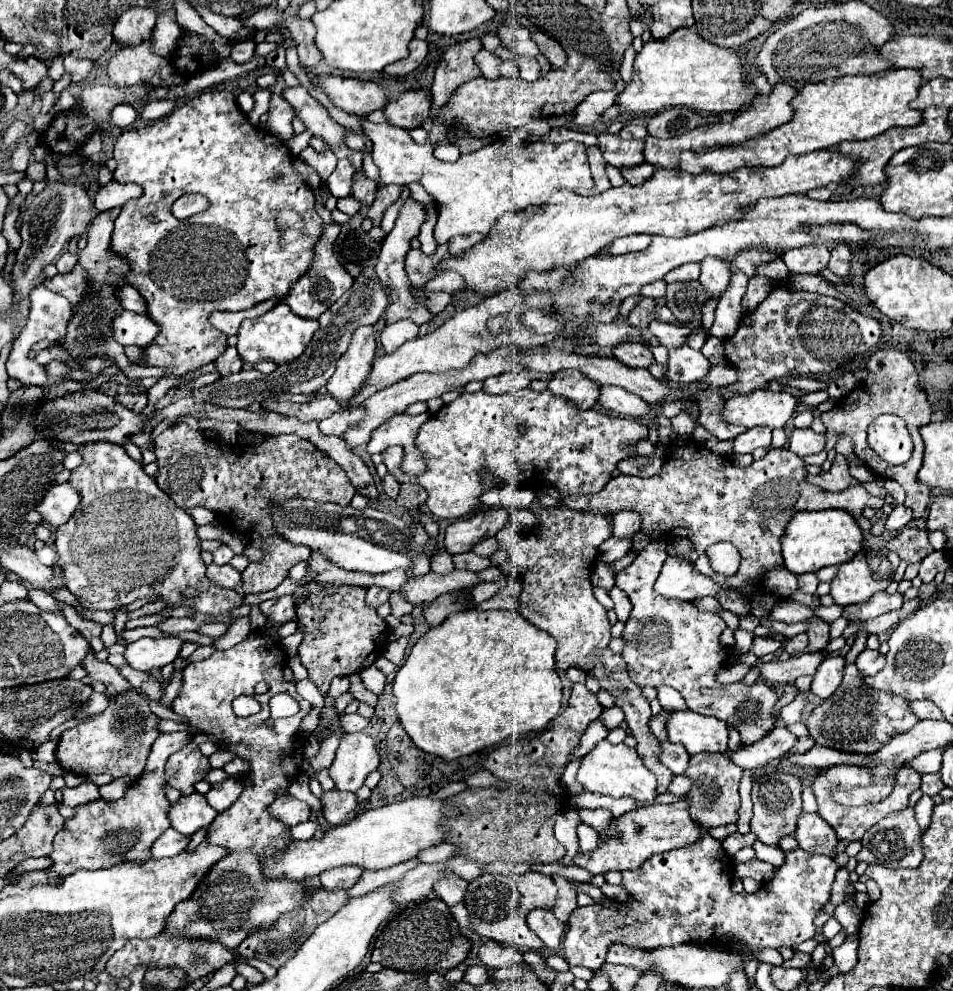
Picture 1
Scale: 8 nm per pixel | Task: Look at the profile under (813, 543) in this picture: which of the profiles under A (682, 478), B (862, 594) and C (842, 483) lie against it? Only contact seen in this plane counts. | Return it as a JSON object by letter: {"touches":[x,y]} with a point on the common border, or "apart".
{"A":{"touches":[808,510]},"B":{"touches":[852,557]},"C":"apart"}

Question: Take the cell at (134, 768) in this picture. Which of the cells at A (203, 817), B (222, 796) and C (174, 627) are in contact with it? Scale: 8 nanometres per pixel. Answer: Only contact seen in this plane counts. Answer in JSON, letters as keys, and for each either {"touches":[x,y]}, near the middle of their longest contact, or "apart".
{"A":"apart","B":"apart","C":"apart"}

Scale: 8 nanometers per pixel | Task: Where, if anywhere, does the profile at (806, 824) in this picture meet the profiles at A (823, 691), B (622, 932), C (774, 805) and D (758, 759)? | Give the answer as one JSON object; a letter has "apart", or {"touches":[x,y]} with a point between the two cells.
{"A":"apart","B":{"touches":[815,853]},"C":{"touches":[796,822]},"D":"apart"}

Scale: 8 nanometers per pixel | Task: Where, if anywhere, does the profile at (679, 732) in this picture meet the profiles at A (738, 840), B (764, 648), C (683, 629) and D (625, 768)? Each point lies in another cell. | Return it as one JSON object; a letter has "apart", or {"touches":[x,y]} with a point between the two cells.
{"A":"apart","B":"apart","C":{"touches":[709,715]},"D":"apart"}

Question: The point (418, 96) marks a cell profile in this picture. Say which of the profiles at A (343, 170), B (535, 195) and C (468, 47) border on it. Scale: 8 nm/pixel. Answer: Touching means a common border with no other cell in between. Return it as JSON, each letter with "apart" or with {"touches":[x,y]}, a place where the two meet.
{"A":"apart","B":{"touches":[397,126]},"C":{"touches":[430,100]}}

